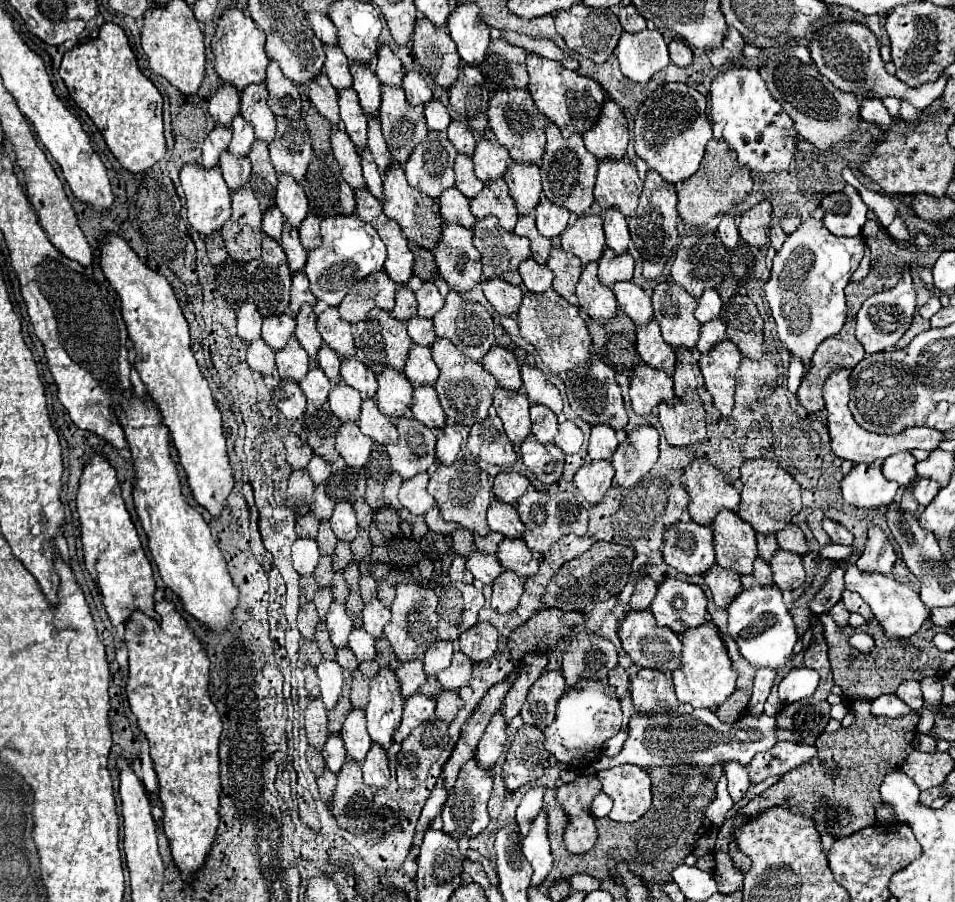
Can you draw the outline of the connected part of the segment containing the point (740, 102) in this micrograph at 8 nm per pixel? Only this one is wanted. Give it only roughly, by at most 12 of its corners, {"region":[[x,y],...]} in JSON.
{"region":[[755,66],[711,82],[713,122],[751,172],[783,172],[795,128]]}

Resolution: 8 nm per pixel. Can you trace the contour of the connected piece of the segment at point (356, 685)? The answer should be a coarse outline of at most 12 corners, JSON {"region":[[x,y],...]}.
{"region":[[359,668],[353,672],[351,702],[367,706],[369,678]]}

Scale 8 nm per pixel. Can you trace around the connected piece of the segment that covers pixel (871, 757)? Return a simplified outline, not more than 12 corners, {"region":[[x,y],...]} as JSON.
{"region":[[917,714],[821,734],[819,754],[747,802],[831,808],[833,836],[873,826],[879,786],[913,752]]}

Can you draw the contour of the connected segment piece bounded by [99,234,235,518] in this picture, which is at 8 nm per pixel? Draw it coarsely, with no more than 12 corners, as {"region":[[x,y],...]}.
{"region":[[121,236],[101,268],[135,370],[193,498],[219,518],[235,480],[221,412],[165,276]]}

